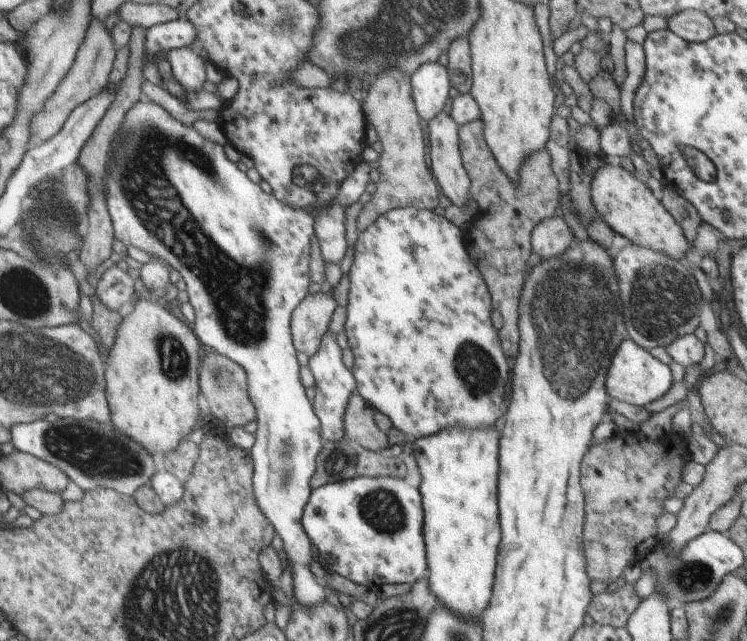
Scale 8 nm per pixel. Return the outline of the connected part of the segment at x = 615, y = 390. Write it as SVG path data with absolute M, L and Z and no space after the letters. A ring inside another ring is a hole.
M629 338L619 345L615 356L611 359L610 369L607 370L606 391L609 397L642 407L665 394L669 386L671 374L665 364L655 360L649 352L645 352L643 347L639 348L639 345Z

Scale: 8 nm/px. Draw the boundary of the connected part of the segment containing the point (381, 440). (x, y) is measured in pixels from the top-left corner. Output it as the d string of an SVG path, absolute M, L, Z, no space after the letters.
M355 391L350 394L342 418L347 439L359 444L361 449L387 453L389 445L385 432L379 430L372 419L375 410Z

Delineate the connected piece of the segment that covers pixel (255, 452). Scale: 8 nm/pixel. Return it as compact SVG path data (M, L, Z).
M149 99L149 102L137 101L135 106L127 112L127 120L121 126L121 140L119 144L111 150L111 160L109 160L109 168L107 168L107 188L109 188L108 207L114 222L114 236L126 246L134 246L149 255L154 255L162 259L169 267L179 272L183 282L185 282L186 292L188 294L188 302L193 308L194 334L198 336L199 342L203 343L206 350L211 350L217 354L231 359L235 364L242 366L246 374L247 392L253 406L255 406L256 430L253 434L254 443L251 449L251 458L254 458L254 494L259 510L269 520L270 525L274 526L275 534L281 540L283 552L285 552L286 562L291 571L291 599L300 607L312 609L313 607L323 603L325 600L325 592L323 585L319 584L311 570L309 564L311 562L311 546L307 540L305 528L302 526L302 513L305 511L305 502L308 502L309 496L309 480L313 476L316 467L316 458L322 447L321 423L318 421L318 415L315 410L311 410L311 402L305 398L303 386L299 380L299 364L295 360L295 350L291 344L289 336L289 316L293 316L295 308L301 304L307 288L309 288L309 246L311 246L311 236L313 236L315 219L314 214L306 209L295 209L274 197L272 193L263 194L261 188L257 184L253 184L235 164L231 164L223 152L223 145L212 143L210 140L203 138L194 128L193 125L182 124L171 117L162 107Z

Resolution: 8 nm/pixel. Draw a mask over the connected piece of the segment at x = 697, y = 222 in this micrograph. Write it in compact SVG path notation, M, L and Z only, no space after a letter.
M665 184L661 188L663 206L679 222L686 240L692 242L695 238L696 228L702 225L698 212L691 203L688 203L682 196L673 192Z

